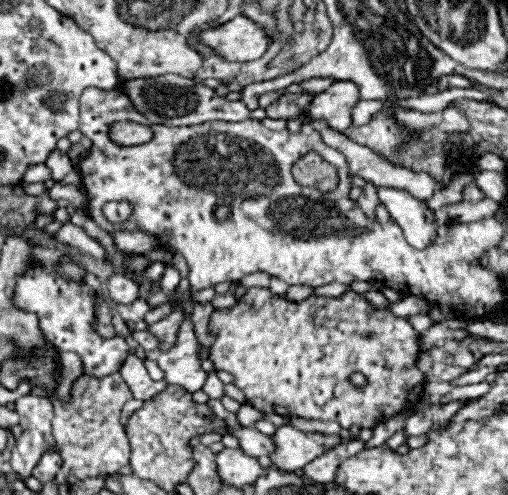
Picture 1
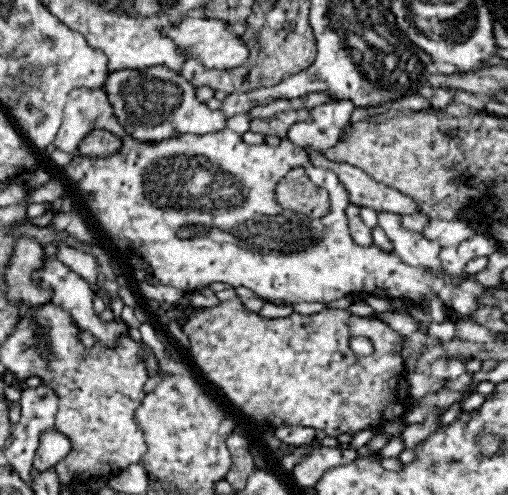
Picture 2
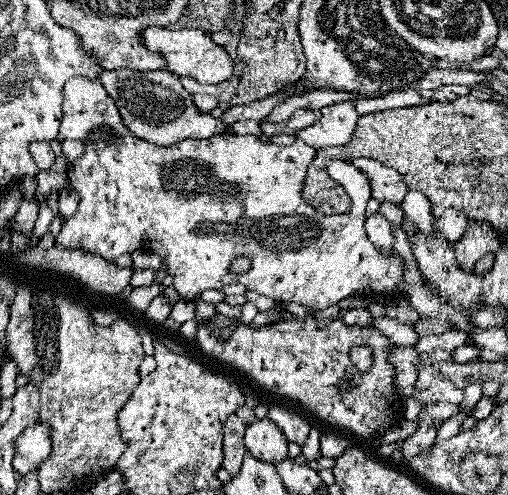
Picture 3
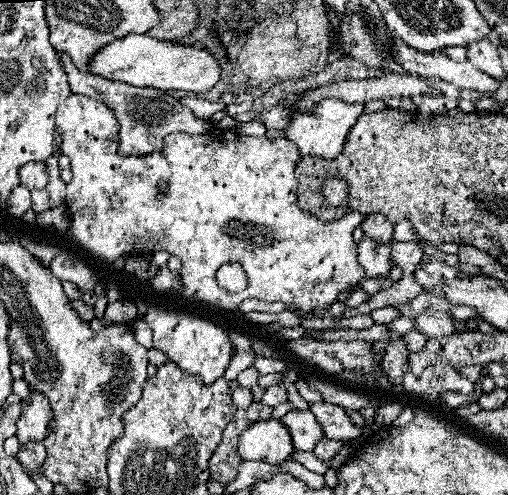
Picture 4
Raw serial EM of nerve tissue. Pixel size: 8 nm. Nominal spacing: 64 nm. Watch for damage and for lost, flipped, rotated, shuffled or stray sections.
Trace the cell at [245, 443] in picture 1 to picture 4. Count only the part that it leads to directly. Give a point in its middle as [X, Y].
[305, 431]

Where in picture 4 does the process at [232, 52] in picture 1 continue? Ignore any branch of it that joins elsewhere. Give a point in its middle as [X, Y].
[140, 61]

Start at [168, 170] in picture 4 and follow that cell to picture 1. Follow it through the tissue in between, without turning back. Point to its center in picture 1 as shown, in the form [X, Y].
[228, 189]

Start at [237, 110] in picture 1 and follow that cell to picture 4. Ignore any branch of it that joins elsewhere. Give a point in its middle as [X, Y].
[148, 115]

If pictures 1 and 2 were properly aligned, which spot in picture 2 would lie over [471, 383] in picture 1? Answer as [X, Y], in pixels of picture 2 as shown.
[464, 397]

